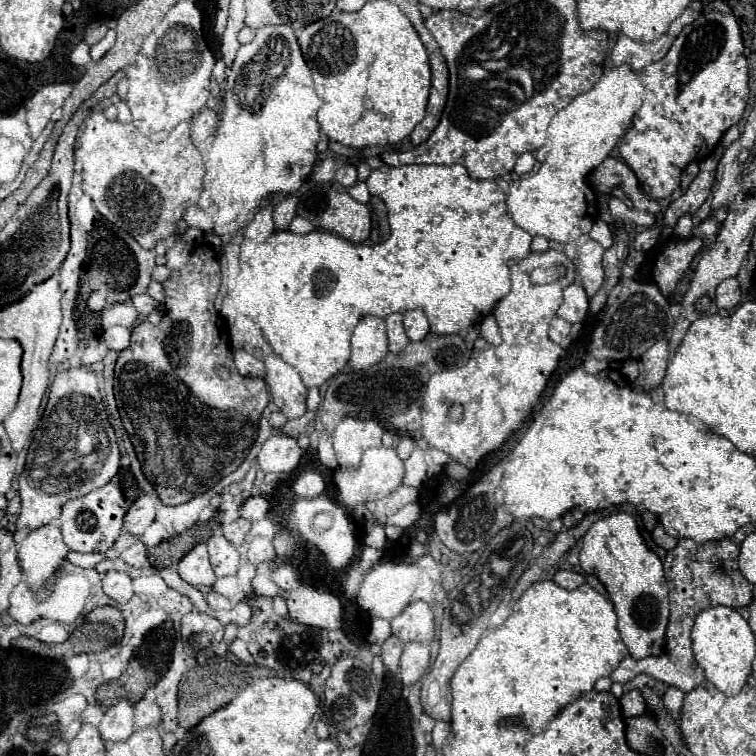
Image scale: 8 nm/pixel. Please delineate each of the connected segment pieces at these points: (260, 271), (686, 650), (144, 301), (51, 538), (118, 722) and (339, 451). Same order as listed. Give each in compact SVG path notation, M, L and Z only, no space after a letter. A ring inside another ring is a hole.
M379 165L379 167L375 167L371 171L371 175L367 177L365 183L367 183L371 195L381 198L387 207L387 218L392 233L386 241L379 244L357 244L349 243L349 241L341 239L339 235L333 235L333 233L327 233L327 231L313 231L313 233L307 233L307 235L297 235L297 233L291 233L289 229L283 229L283 231L273 231L269 235L269 239L265 239L263 243L255 243L253 239L245 239L243 245L241 245L241 264L226 264L226 267L221 268L222 278L224 278L223 283L227 284L220 315L224 316L226 320L233 351L243 347L243 349L255 353L253 349L247 347L247 341L253 339L254 329L257 328L259 331L261 330L263 337L267 339L267 345L271 347L271 351L275 351L275 355L279 355L285 363L293 365L301 373L303 383L307 387L321 387L329 377L333 377L347 363L349 353L351 353L349 339L351 339L351 333L353 333L353 329L357 327L357 323L359 323L359 319L363 315L371 313L371 315L387 317L387 315L391 315L395 311L407 313L411 309L423 309L427 319L429 319L430 331L437 335L459 333L461 329L471 327L479 313L487 315L495 307L495 303L509 291L511 279L509 279L507 263L511 259L519 259L519 257L525 257L525 255L531 253L529 243L531 243L533 237L527 231L523 231L507 215L507 195L503 193L503 189L491 179L473 179L473 177L469 177L467 169L463 165L403 165L403 167ZM250 327L251 337L246 332L246 329Z
M681 539L673 551L663 557L665 577L671 587L671 621L667 631L667 653L677 655L681 663L689 663L693 659L691 647L691 627L695 615L709 605L749 605L753 585L743 579L743 573L737 565L737 545L731 539L711 541L705 545L695 543L693 539Z
M143 293L143 295L135 295L135 297L131 299L131 303L135 305L135 309L137 309L141 315L149 315L149 313L157 307L157 303L155 303L147 293Z
M47 523L29 531L19 545L19 559L27 581L35 591L41 591L41 585L65 559L67 551L69 549L63 545L59 527L55 523Z
M127 699L117 701L115 705L111 705L103 717L103 721L99 723L99 731L105 739L105 755L107 755L107 747L115 741L125 741L131 737L131 733L135 731L135 723L133 723L133 705Z
M345 417L333 431L333 447L339 465L357 467L361 455L369 447L381 445L383 427L377 421L361 421L355 417Z

